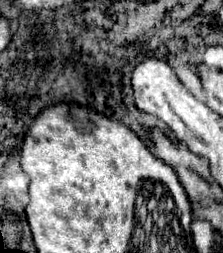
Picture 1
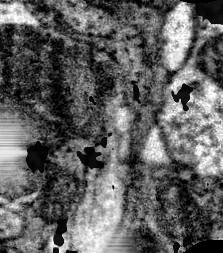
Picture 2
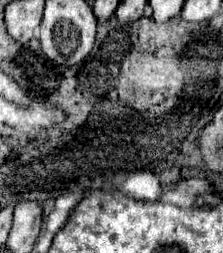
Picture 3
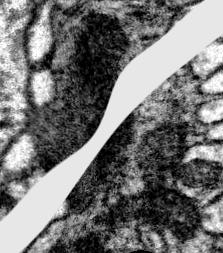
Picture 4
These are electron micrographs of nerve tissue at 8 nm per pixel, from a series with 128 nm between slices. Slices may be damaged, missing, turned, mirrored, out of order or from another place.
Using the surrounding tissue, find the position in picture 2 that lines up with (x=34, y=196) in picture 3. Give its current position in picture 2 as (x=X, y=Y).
(x=186, y=197)

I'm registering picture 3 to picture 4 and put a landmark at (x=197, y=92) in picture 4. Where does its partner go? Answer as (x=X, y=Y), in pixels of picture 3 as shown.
(x=151, y=46)

